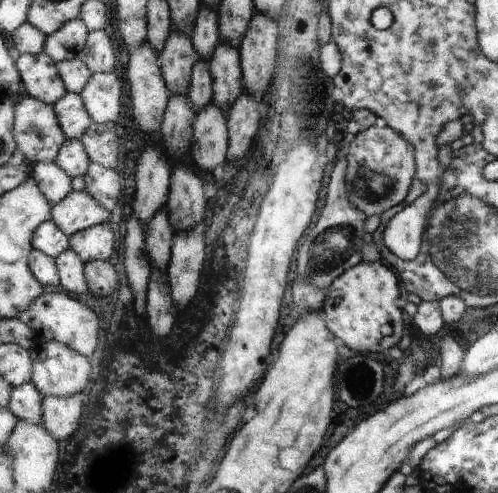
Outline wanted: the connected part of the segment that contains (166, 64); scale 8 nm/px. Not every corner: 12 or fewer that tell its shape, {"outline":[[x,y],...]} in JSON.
{"outline":[[172,30],[159,52],[172,94],[187,95],[200,60],[191,38]]}

